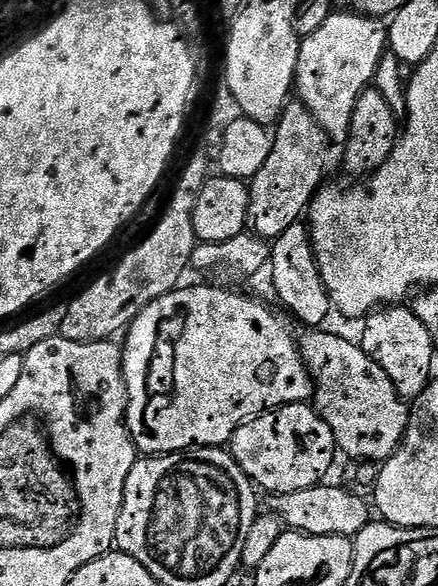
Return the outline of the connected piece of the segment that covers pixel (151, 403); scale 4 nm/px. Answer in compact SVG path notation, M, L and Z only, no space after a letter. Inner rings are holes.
M178 286L176 291L167 293L151 305L139 312L133 318L124 332L123 346L121 347L121 372L125 378L127 391L127 409L125 410L125 423L129 426L129 436L133 438L138 452L142 456L173 455L176 451L188 451L191 447L225 447L241 424L256 419L266 411L284 407L287 403L304 403L312 396L313 381L301 356L298 340L293 340L293 331L289 328L290 320L284 314L276 315L265 303L252 299L249 295L240 295L237 291L228 291L225 287L185 287Z

